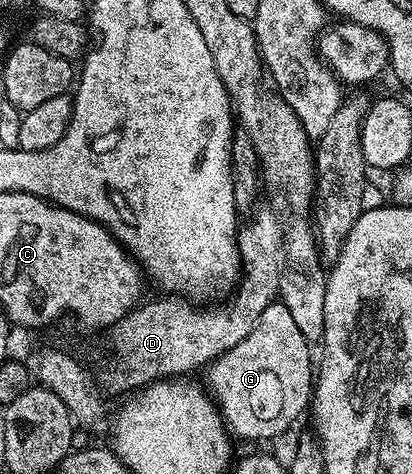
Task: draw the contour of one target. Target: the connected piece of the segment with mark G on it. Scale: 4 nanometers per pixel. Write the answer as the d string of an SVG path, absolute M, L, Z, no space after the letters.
M272 303L264 308L259 319L255 320L254 329L245 339L240 340L221 357L210 361L208 392L221 410L221 418L234 438L242 437L245 441L269 441L280 433L285 433L297 421L301 412L308 410L315 384L315 357L309 354L311 344L299 331L298 324L291 319L291 314L282 303Z

